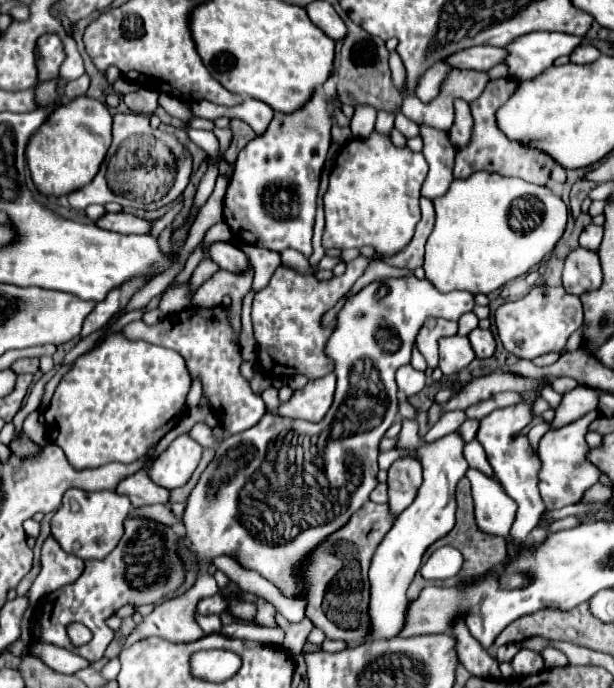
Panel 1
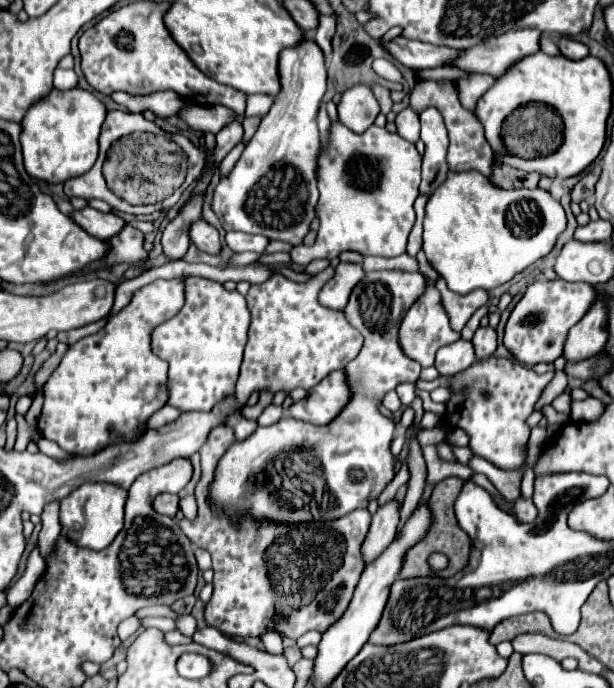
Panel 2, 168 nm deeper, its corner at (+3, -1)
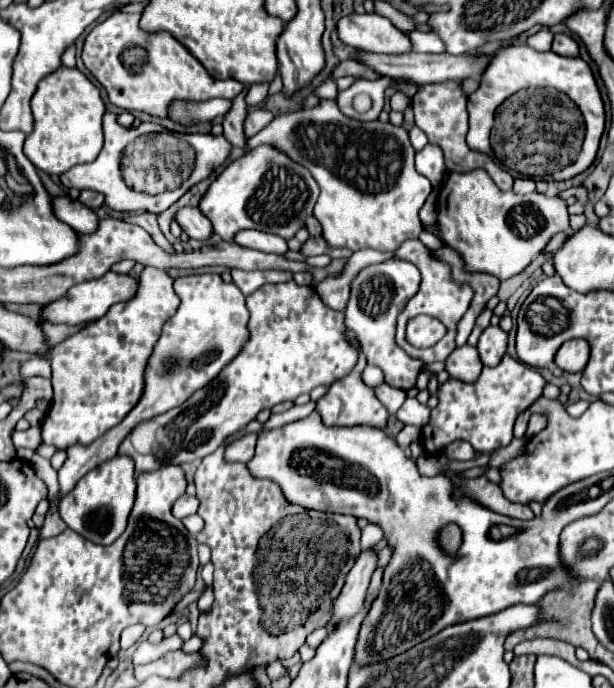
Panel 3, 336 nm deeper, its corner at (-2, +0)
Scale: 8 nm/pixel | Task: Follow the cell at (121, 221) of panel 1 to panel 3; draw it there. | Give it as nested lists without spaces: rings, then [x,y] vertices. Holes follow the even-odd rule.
[[[56,197],[54,213],[56,217],[60,217],[64,223],[68,223],[80,233],[92,233],[98,229],[98,223],[100,223],[100,217],[90,207],[70,197]]]

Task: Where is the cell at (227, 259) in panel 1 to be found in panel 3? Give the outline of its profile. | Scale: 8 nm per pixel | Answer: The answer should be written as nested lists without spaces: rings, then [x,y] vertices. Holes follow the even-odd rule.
[[[184,207],[184,209],[180,209],[176,213],[176,221],[184,229],[184,233],[188,233],[190,239],[206,241],[214,233],[210,219],[200,209],[196,209],[196,207]]]

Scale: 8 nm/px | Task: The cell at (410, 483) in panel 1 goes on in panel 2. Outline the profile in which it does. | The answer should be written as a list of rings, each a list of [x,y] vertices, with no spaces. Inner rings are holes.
[[[391,500],[389,504],[385,504],[383,508],[379,508],[371,520],[371,528],[367,532],[367,538],[361,546],[361,556],[365,566],[379,558],[381,552],[393,542],[395,534],[397,534],[397,524],[399,524],[399,508],[395,504],[395,500]]]

